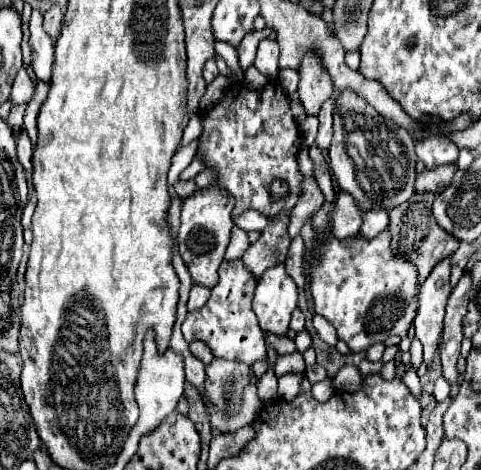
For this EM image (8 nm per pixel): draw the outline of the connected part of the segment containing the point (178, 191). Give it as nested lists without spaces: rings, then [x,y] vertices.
[[[179,180],[173,185],[173,188],[175,194],[180,197],[188,197],[188,195],[191,195],[196,190],[196,186],[193,180],[190,181]]]

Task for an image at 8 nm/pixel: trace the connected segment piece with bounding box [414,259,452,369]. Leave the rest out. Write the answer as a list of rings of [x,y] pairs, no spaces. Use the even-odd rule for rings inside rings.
[[[450,259],[440,261],[420,289],[420,309],[414,319],[416,339],[424,345],[424,365],[430,369],[436,349],[440,345],[444,329],[444,311],[448,297],[452,293],[450,285]]]

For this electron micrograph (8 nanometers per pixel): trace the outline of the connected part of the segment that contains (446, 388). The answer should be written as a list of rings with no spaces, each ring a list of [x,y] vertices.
[[[440,377],[434,385],[434,397],[436,401],[446,401],[448,395],[450,395],[450,383],[444,377]]]

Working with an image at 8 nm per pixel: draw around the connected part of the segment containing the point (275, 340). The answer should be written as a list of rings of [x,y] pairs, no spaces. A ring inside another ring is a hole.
[[[266,335],[266,343],[272,343],[278,349],[278,355],[288,355],[296,351],[296,343],[288,337],[270,337]]]

